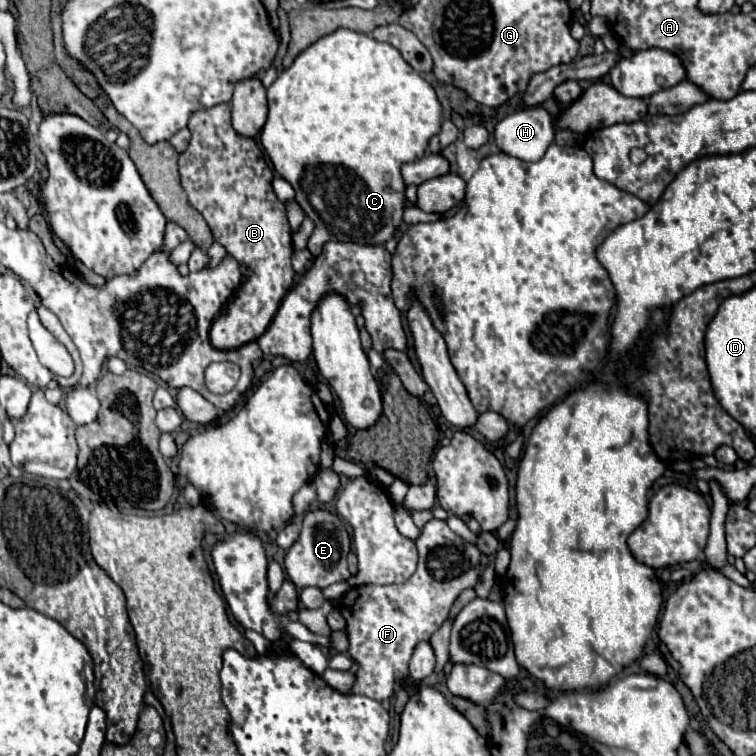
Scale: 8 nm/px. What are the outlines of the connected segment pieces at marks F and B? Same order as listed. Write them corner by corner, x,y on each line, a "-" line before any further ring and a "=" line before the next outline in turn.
429,520
419,538
419,566
403,584
391,586
359,586
339,600
339,612
347,620
351,642
351,658
359,664
351,694
363,694
377,702
391,698
397,676
407,674
407,664
419,642
427,642
431,634
447,620
449,610
465,588
473,588
479,580
479,566
473,564
471,546
457,536
443,520
=
227,102
195,112
189,120
189,130
191,142
187,150
179,154
181,186
189,204
205,218
215,242
219,242
239,264
249,264
253,272
241,283
237,296
227,303
209,332
215,348
231,350
257,340
267,330
293,284
291,228
285,204
277,200
271,188
273,172
261,148
253,138
235,132

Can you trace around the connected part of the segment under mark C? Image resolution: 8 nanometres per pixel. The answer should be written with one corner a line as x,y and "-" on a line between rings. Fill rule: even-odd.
337,30
333,34
327,34
313,42
309,48
305,48
295,62
285,68
277,80
267,88
269,98
269,118
265,126
261,128
261,144
271,158
275,170
279,176
283,176
293,188
295,188
295,200
303,208
303,212
315,222
315,230
307,242
307,248
313,256
317,256
327,240
341,240
341,242
357,242
357,244
385,244
395,228
401,224
401,214
405,206
405,184
401,178
401,164
415,162
425,154
425,148
429,144
429,138
439,132
441,128
441,104
435,96
435,90
429,82
425,82
395,50
391,44
377,42
367,34
355,34
353,30

